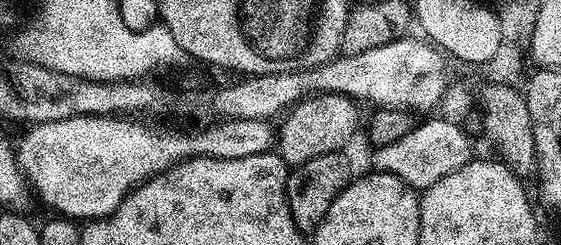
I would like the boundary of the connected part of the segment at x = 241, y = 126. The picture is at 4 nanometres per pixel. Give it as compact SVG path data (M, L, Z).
M76 116L63 118L59 122L34 124L21 141L16 141L17 166L22 177L37 191L37 196L53 208L54 213L67 216L70 220L88 222L109 216L120 206L129 192L140 184L166 172L174 164L190 160L192 156L207 158L251 158L251 154L263 154L275 144L275 128L270 121L259 118L239 120L218 119L217 124L206 128L168 128L165 122L146 122L141 118L119 116Z

